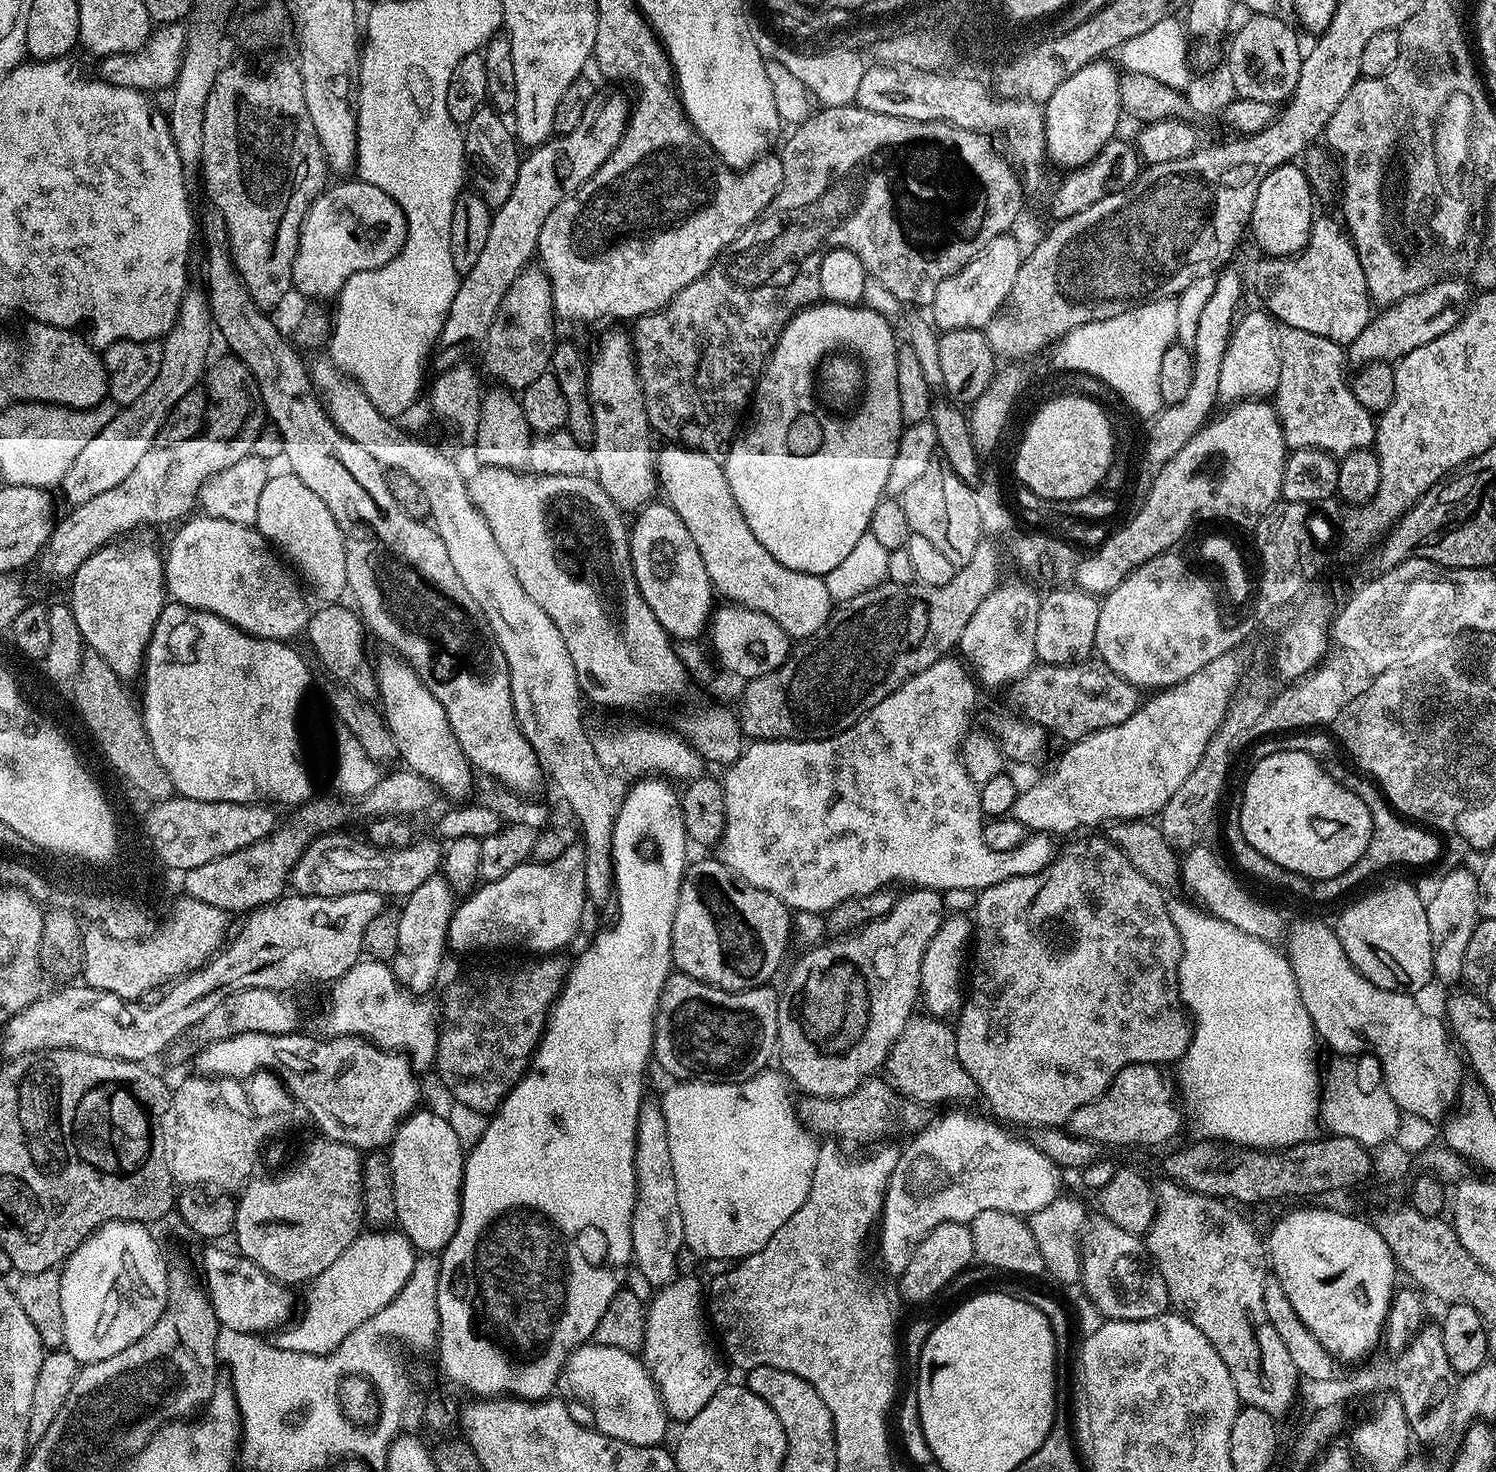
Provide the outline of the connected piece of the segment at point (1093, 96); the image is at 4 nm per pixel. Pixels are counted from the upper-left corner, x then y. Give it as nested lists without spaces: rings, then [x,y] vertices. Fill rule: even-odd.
[[[1101,58],[1092,64],[1082,66],[1078,74],[1070,74],[1054,94],[1046,101],[1044,108],[1044,128],[1048,142],[1048,158],[1053,165],[1064,168],[1063,170],[1075,170],[1083,168],[1085,164],[1098,155],[1106,146],[1106,142],[1117,135],[1116,127],[1120,124],[1122,109],[1120,107],[1120,78],[1121,73],[1116,72],[1117,65],[1111,64],[1111,59]]]

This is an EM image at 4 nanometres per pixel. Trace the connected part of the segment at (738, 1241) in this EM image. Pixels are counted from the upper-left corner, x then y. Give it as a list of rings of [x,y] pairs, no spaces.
[[[762,1071],[748,1080],[682,1080],[673,1083],[673,1088],[666,1089],[664,1100],[659,1101],[670,1142],[670,1162],[674,1166],[674,1182],[678,1182],[678,1207],[682,1210],[684,1243],[705,1261],[708,1259],[739,1262],[750,1254],[758,1254],[758,1250],[762,1250],[762,1246],[766,1246],[766,1242],[774,1238],[775,1232],[785,1224],[786,1218],[790,1218],[790,1214],[794,1214],[794,1210],[798,1210],[798,1206],[802,1206],[802,1202],[806,1202],[810,1194],[810,1182],[814,1182],[818,1140],[800,1120],[797,1101],[795,1099],[792,1101],[793,1089],[789,1081],[779,1071],[776,1071],[777,1073],[772,1071]]]

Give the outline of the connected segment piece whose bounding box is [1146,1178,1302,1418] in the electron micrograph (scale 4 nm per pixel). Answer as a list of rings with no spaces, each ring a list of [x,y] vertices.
[[[1167,1178],[1161,1181],[1154,1188],[1156,1217],[1147,1230],[1146,1247],[1166,1282],[1169,1301],[1182,1310],[1189,1322],[1206,1334],[1206,1338],[1210,1338],[1210,1346],[1218,1350],[1218,1358],[1226,1362],[1226,1370],[1230,1370],[1230,1378],[1234,1378],[1234,1390],[1238,1390],[1241,1405],[1266,1410],[1266,1414],[1273,1418],[1281,1418],[1291,1410],[1296,1400],[1296,1383],[1301,1383],[1302,1377],[1290,1359],[1282,1338],[1278,1338],[1274,1326],[1270,1326],[1266,1306],[1262,1306],[1264,1281],[1270,1276],[1265,1241],[1252,1229],[1242,1213],[1235,1212],[1240,1210],[1231,1203],[1218,1196],[1191,1192],[1189,1188]]]

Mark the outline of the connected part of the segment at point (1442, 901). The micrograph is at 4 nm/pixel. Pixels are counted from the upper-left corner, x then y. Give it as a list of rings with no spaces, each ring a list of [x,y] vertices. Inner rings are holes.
[[[1452,868],[1436,884],[1432,897],[1427,897],[1430,942],[1432,943],[1432,970],[1437,981],[1452,984],[1462,977],[1462,954],[1470,934],[1474,934],[1480,916],[1478,906],[1477,873],[1468,868]]]

